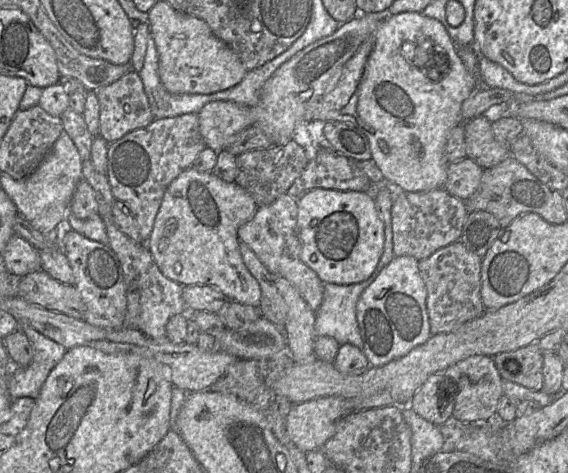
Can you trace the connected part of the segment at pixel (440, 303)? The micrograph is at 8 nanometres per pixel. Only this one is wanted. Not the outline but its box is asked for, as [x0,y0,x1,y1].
[418,240,486,335]

